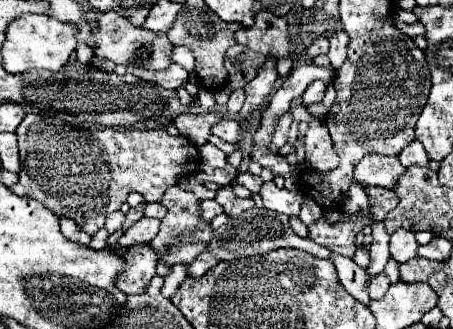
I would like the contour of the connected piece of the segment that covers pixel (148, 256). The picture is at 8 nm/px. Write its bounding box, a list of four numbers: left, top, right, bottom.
[115,243,159,295]

